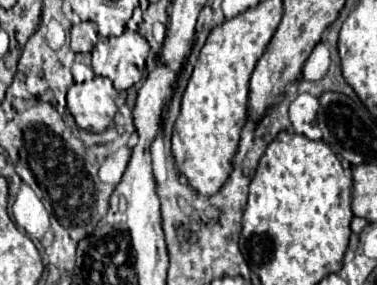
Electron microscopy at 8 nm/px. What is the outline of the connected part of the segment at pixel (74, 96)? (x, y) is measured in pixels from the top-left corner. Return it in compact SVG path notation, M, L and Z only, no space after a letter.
M95 76L89 82L73 84L67 92L67 110L77 126L89 132L103 132L117 112L117 90L109 78Z

